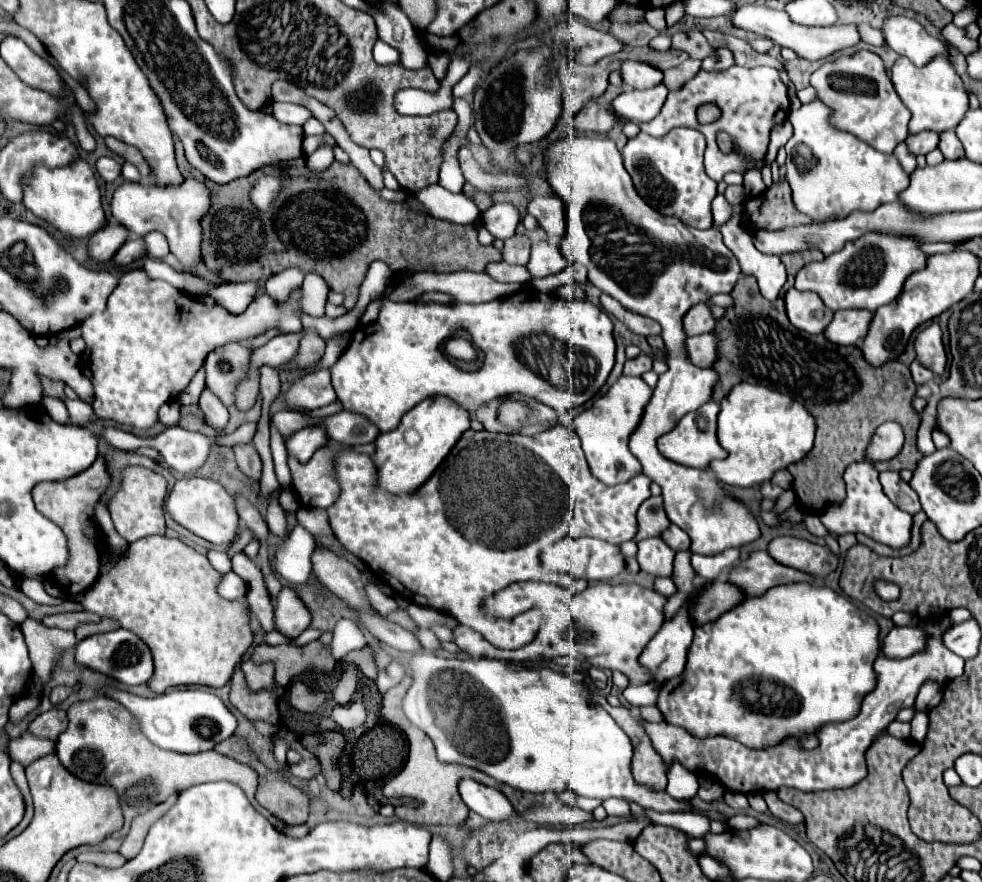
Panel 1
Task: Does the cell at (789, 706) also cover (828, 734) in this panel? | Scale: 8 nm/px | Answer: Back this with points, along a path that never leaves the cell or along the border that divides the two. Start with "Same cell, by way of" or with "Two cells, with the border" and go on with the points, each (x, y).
Two cells, with the border (775, 745), (780, 743), (781, 739), (793, 736), (800, 739), (803, 747), (816, 747), (816, 732), (824, 724), (849, 720), (856, 716), (859, 709)

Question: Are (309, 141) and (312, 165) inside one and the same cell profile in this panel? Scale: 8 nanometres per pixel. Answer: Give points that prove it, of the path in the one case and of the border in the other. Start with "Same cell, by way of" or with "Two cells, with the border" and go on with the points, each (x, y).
Two cells, with the border (305, 157), (313, 154), (322, 144), (328, 144), (333, 147)

